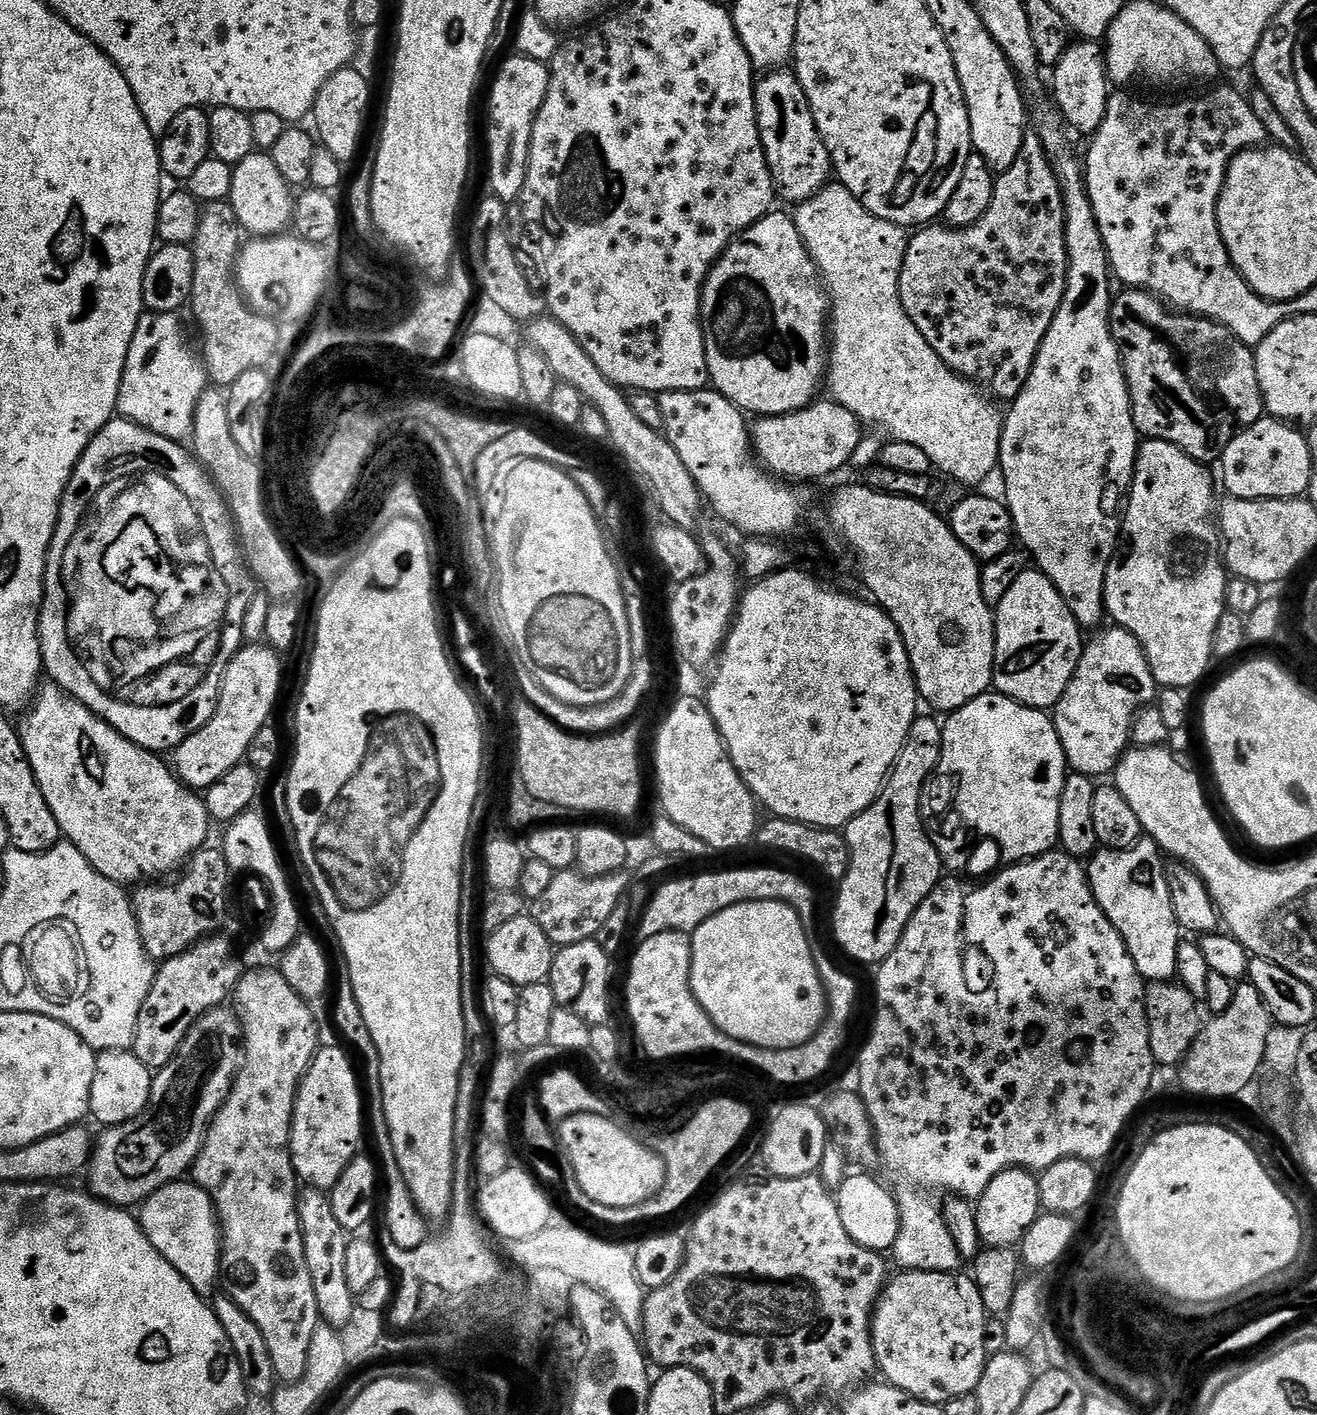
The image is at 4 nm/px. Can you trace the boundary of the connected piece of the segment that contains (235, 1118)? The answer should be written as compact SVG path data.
M275 967L256 968L253 972L245 971L241 975L238 986L234 993L234 1011L236 1019L240 1022L242 1033L242 1051L244 1062L240 1065L240 1072L236 1075L236 1081L232 1084L230 1094L226 1102L218 1110L218 1114L208 1127L208 1133L204 1139L202 1150L198 1158L190 1169L191 1183L198 1185L212 1199L212 1204L216 1208L216 1218L220 1222L222 1233L222 1251L220 1253L220 1274L223 1283L228 1283L227 1295L240 1307L250 1318L254 1318L254 1326L262 1330L262 1338L266 1338L266 1350L270 1350L270 1362L274 1362L274 1374L281 1385L291 1386L299 1382L302 1374L306 1374L306 1362L310 1358L310 1338L314 1338L314 1330L321 1327L322 1321L318 1302L314 1298L314 1282L310 1282L310 1270L306 1270L306 1258L304 1257L304 1247L302 1246L302 1230L298 1222L296 1213L296 1194L298 1191L298 1181L296 1171L292 1165L292 1115L296 1105L296 1091L300 1089L300 1084L304 1081L304 1076L308 1072L312 1060L315 1058L318 1049L321 1047L320 1028L316 1025L316 1016L311 1012L309 1001L304 1000L282 978L282 974Z

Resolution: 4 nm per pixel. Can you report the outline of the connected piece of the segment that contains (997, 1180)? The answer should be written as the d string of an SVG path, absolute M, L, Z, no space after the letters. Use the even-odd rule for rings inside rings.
M1027 1168L1002 1170L986 1186L974 1204L980 1243L984 1248L1016 1248L1026 1238L1027 1231L1042 1215L1040 1181Z

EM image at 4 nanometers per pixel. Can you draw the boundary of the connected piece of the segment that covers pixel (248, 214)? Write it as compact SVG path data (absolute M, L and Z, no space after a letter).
M259 150L246 157L232 169L234 186L231 201L234 214L240 216L240 227L253 237L278 236L289 231L294 207L294 188L282 178L278 166L274 166L271 155Z

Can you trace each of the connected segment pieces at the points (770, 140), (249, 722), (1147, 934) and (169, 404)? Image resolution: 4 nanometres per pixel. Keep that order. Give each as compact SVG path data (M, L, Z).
M782 67L765 76L768 76L765 80L756 80L756 121L762 150L766 154L775 195L791 206L799 206L828 187L834 176L832 159L818 134L810 102L795 71Z
M261 642L241 648L240 653L230 661L224 671L214 718L210 718L202 730L190 734L190 738L186 738L186 742L179 744L171 753L171 767L186 787L206 790L214 786L214 782L218 782L226 770L234 770L234 766L245 763L250 742L263 727L270 724L272 711L280 700L280 683L284 680L280 660L281 653Z
M1141 838L1126 850L1100 848L1086 864L1088 884L1106 918L1122 934L1130 958L1145 982L1172 982L1180 964L1182 931L1175 920L1167 886L1165 861L1151 838Z
M145 311L141 316L138 330L134 330L134 338L126 354L126 366L122 374L122 386L118 394L116 410L123 419L132 420L154 434L162 434L171 440L184 442L192 435L196 407L202 394L209 387L210 381L203 363L198 359L197 353L196 356L192 353L192 348L184 337L180 318L175 312Z

